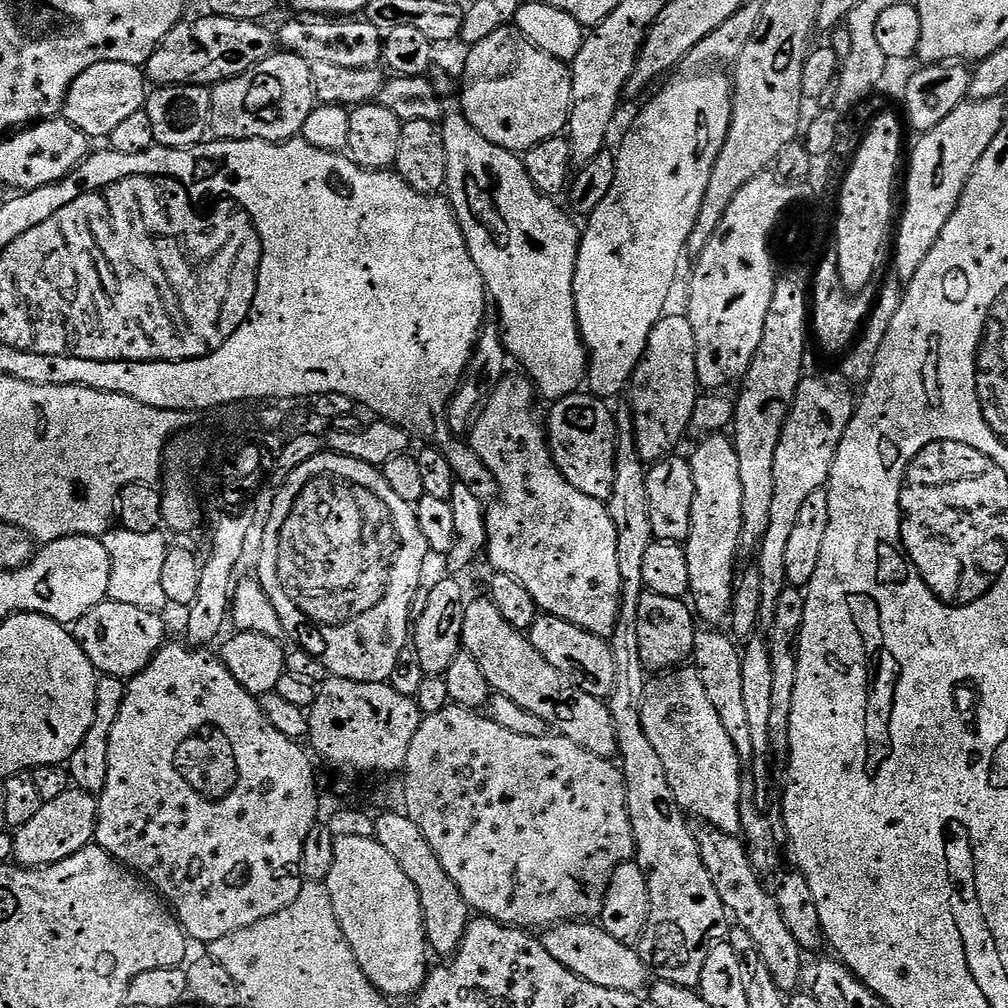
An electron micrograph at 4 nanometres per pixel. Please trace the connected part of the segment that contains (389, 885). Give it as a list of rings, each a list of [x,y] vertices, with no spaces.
[[[337,836],[334,866],[330,866],[326,887],[330,894],[330,902],[334,906],[334,914],[338,918],[338,926],[342,926],[346,942],[350,942],[362,974],[366,974],[368,981],[383,992],[385,997],[415,997],[430,971],[430,949],[428,939],[424,937],[420,895],[410,878],[406,878],[406,870],[402,870],[394,854],[390,854],[390,850],[386,850],[386,846],[382,846],[374,838]]]

